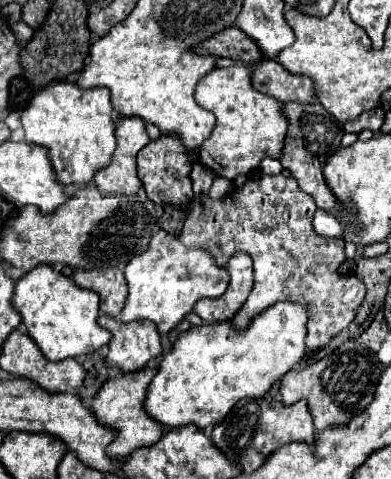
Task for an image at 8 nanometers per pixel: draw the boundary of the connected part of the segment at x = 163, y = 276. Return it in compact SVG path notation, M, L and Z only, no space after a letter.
M159 229L145 253L133 257L125 267L129 295L121 311L121 321L149 319L161 333L171 331L201 297L219 297L229 285L227 269L219 267L205 247L183 247L177 235Z

